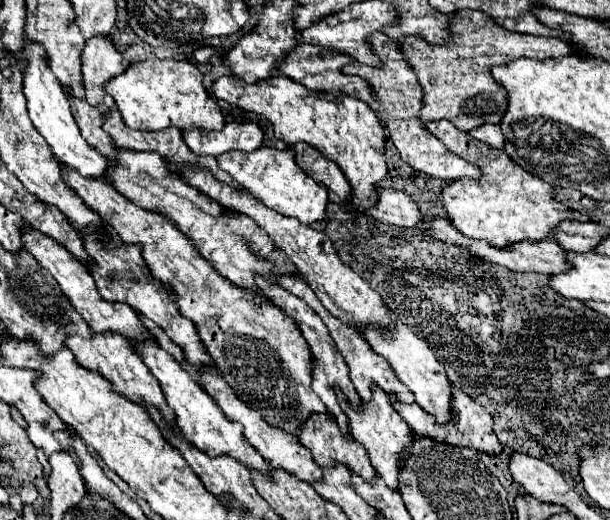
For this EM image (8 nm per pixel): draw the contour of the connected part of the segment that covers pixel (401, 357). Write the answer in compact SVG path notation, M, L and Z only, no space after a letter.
M392 315L392 317L394 317L394 323L396 323L396 331L394 331L392 335L386 335L386 337L384 337L380 329L366 329L366 331L364 331L364 339L370 343L370 347L372 347L380 357L384 357L384 359L388 361L388 365L392 367L392 371L396 373L396 377L416 395L416 403L418 403L426 413L434 415L434 417L436 417L436 423L440 423L440 425L448 423L450 417L452 417L452 387L450 387L450 381L448 381L448 377L446 377L444 367L438 363L438 359L434 357L434 353L430 351L430 347L428 347L428 343L426 343L424 339L416 337L414 333L410 333L410 329L408 329L396 315Z

